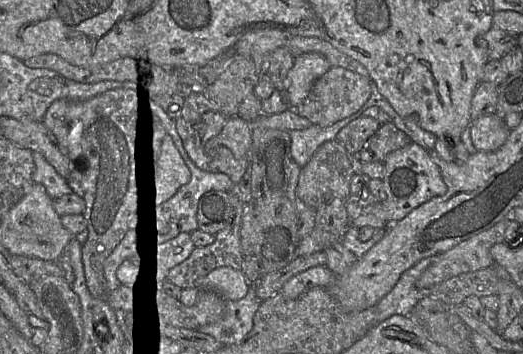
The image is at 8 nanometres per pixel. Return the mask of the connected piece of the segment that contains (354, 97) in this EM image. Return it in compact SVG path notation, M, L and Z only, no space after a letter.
M340 66L331 67L311 88L308 96L294 109L313 125L328 127L358 112L372 93L371 81L359 73Z

